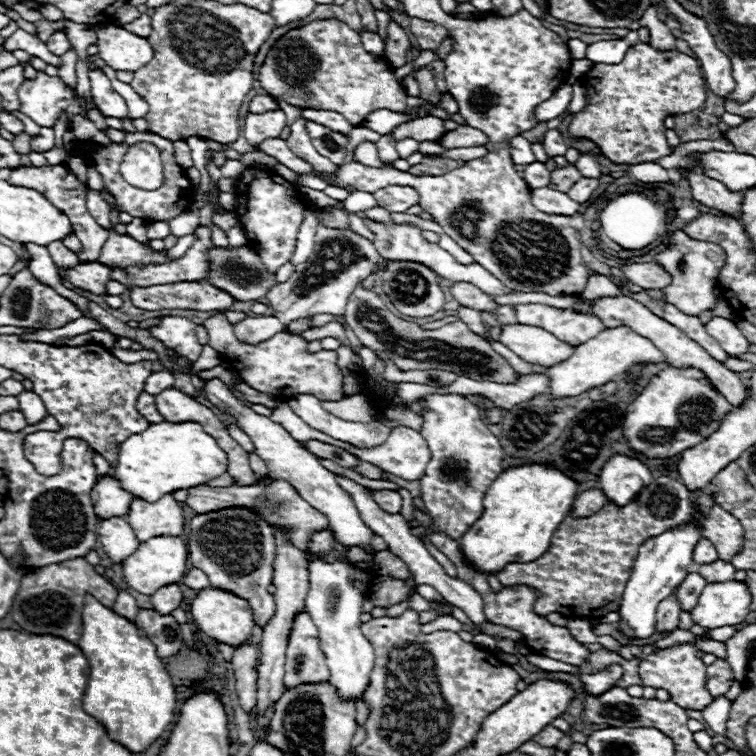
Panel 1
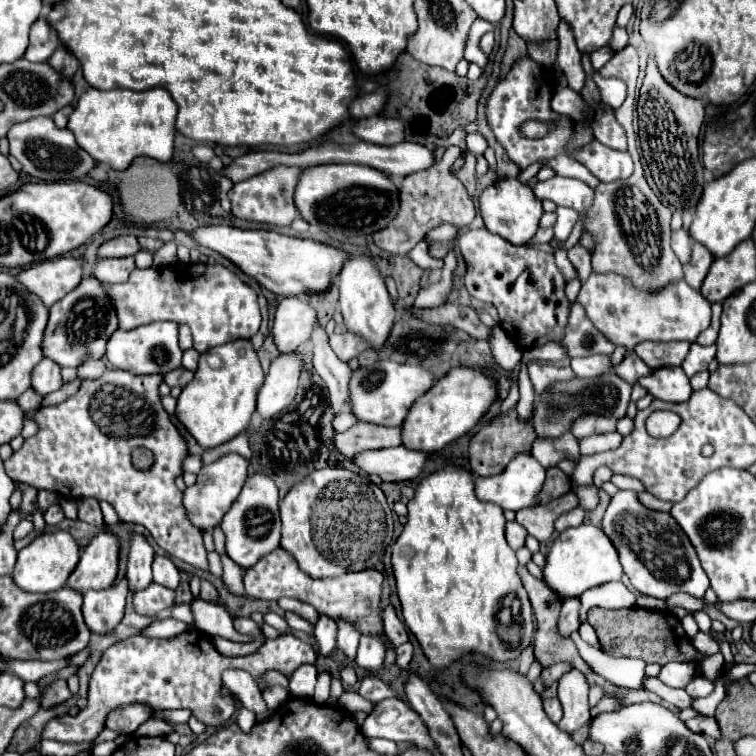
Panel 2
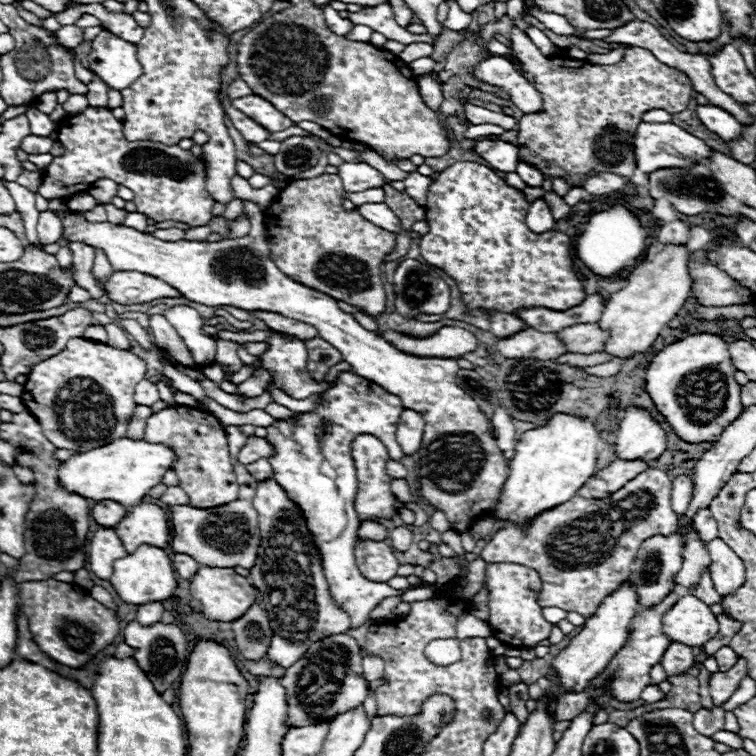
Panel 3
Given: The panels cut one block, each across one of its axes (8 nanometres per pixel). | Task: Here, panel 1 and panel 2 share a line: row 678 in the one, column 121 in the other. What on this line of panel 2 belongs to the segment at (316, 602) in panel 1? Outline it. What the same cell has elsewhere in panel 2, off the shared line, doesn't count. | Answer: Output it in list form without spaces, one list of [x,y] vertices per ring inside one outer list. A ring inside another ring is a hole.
[[[152,322],[134,330],[118,330],[108,340],[106,352],[110,364],[130,374],[160,374],[182,366],[182,350],[178,346],[178,324],[174,322]]]

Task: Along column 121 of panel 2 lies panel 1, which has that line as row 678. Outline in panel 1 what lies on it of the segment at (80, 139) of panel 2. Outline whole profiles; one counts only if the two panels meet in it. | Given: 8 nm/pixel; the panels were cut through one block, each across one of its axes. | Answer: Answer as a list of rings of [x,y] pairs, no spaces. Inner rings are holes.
[[[88,596],[88,604],[84,608],[84,632],[80,636],[78,648],[88,656],[90,664],[90,678],[88,678],[88,692],[84,692],[84,712],[92,714],[108,732],[112,742],[122,744],[128,752],[138,754],[146,752],[174,722],[176,710],[176,690],[174,684],[164,670],[162,660],[156,656],[156,648],[148,638],[140,638],[134,624],[126,618],[120,618],[110,608],[104,608],[96,598]]]

